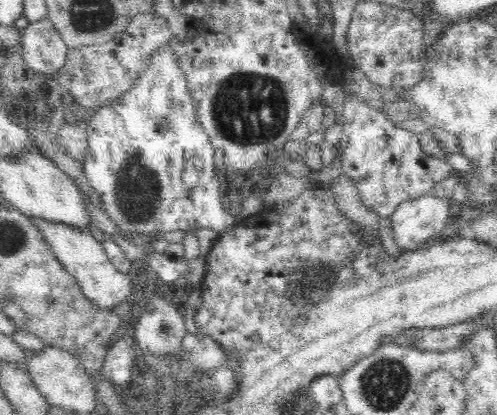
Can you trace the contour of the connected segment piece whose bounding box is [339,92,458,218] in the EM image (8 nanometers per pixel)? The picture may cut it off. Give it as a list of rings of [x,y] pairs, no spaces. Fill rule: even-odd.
[[[345,92],[340,120],[342,131],[339,146],[343,152],[341,156],[342,172],[354,181],[360,201],[364,203],[364,206],[374,210],[380,218],[390,217],[401,202],[432,193],[433,185],[436,182],[458,174],[446,159],[428,156],[420,149],[420,140],[416,137],[417,132],[397,128],[389,118],[387,111],[367,106],[359,101],[356,95]]]

